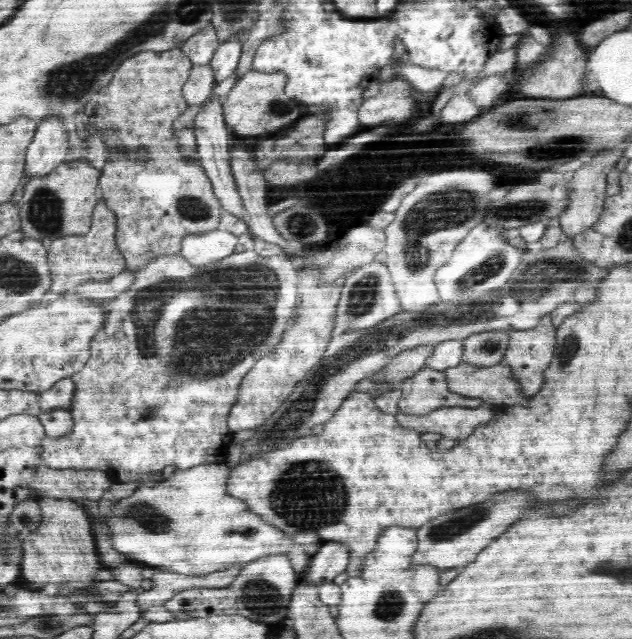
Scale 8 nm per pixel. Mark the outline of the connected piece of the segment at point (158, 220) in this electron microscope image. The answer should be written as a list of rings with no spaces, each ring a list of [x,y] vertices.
[[[174,48],[162,53],[138,53],[136,57],[122,60],[120,67],[113,72],[112,81],[100,88],[98,105],[102,109],[98,111],[93,123],[98,125],[104,133],[102,139],[114,147],[126,147],[126,149],[138,149],[146,147],[150,159],[144,165],[138,165],[140,161],[126,159],[126,157],[114,157],[108,161],[101,170],[99,185],[102,185],[106,207],[116,218],[116,243],[118,250],[124,256],[127,269],[134,266],[143,266],[149,258],[156,255],[165,255],[174,252],[181,255],[182,239],[190,233],[204,233],[219,227],[221,223],[222,205],[216,197],[210,179],[203,167],[196,165],[196,161],[190,161],[186,167],[184,155],[178,153],[178,143],[172,133],[172,121],[178,115],[184,113],[189,106],[183,98],[184,83],[188,81],[188,75],[193,64],[181,48]]]

